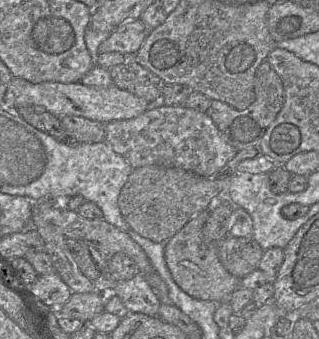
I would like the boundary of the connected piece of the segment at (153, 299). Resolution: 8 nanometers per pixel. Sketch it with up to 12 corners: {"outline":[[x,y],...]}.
{"outline":[[141,274],[117,281],[129,312],[157,316],[161,302]]}

